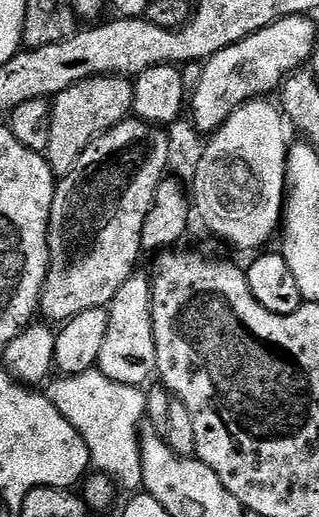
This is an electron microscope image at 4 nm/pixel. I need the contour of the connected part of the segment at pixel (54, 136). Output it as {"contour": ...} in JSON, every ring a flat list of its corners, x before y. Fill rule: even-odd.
{"contour":[[105,76,103,78,87,78,51,99,52,121,48,124,48,148,46,157,52,167,53,175,63,176,76,162,76,157,84,151,102,132,106,132,132,114,132,82,124,76]]}

